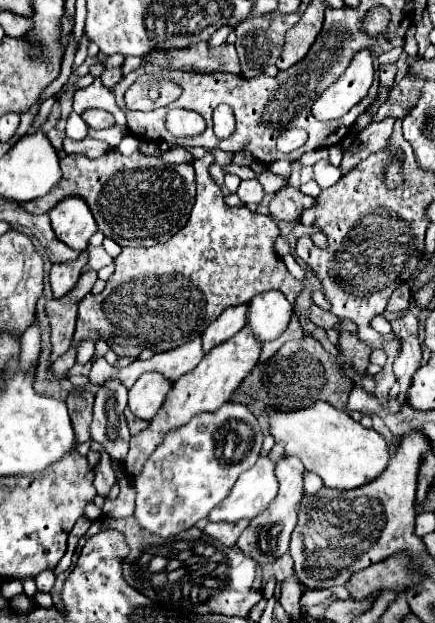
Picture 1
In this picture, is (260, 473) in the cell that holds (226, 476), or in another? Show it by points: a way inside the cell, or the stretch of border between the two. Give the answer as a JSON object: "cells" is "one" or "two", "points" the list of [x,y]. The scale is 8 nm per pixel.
{"cells":"two","points":[[207,517],[208,513],[214,507],[217,507],[220,501],[228,497],[238,477],[244,471],[251,469],[256,464],[259,456],[262,455]]}

